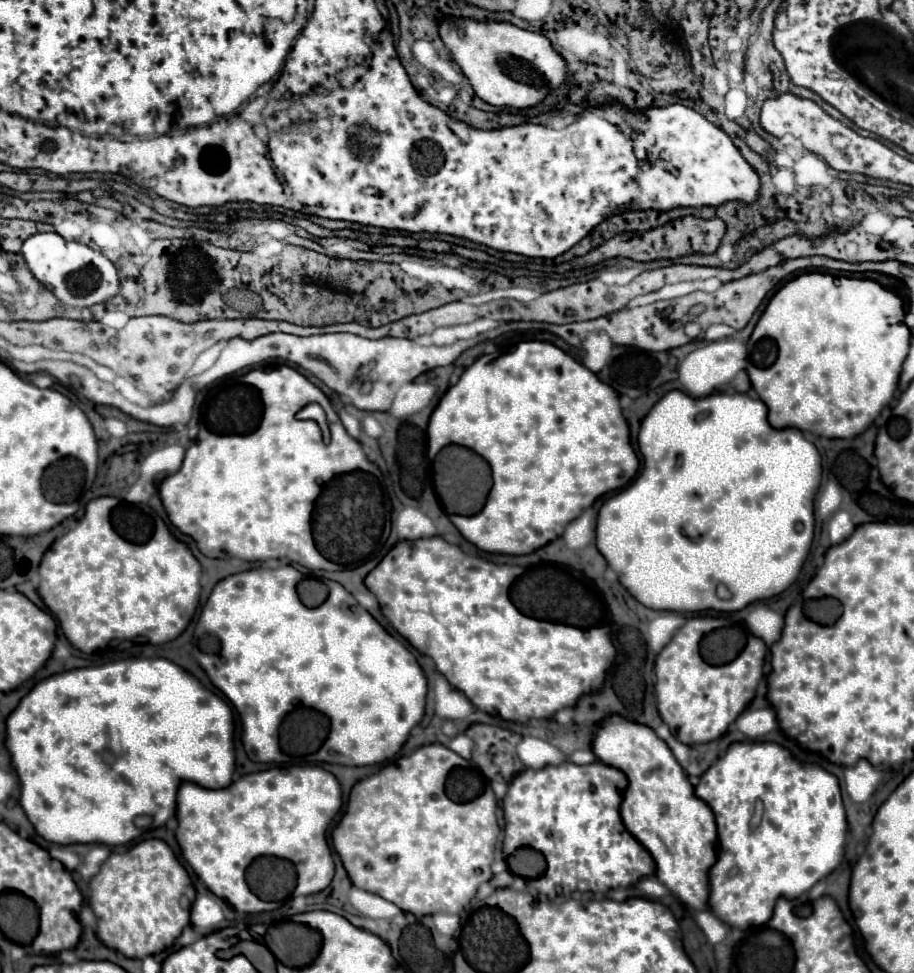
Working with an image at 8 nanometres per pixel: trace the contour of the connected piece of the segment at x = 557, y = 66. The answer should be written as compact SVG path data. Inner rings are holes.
M445 17L439 21L439 37L443 39L445 47L451 49L455 63L461 67L465 77L469 77L469 83L477 97L487 101L489 105L497 107L531 107L537 105L547 91L561 85L561 79L567 77L567 65L563 57L551 47L549 39L541 33L527 31L521 27L515 27L507 21L477 21L467 17Z

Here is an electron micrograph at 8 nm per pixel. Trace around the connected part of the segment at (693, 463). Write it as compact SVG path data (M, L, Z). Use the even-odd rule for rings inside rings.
M669 391L661 401L655 403L655 407L645 417L645 423L641 423L639 431L639 451L643 455L643 467L637 475L637 479L627 485L623 491L609 497L597 519L597 547L607 559L609 567L619 575L619 581L629 589L629 593L641 601L643 605L651 609L669 609L669 611L683 611L683 613L695 613L695 611L739 611L747 607L753 601L769 599L779 593L783 593L799 575L803 561L811 549L813 541L813 499L821 481L821 457L813 443L809 443L803 433L795 427L785 429L773 429L767 423L767 407L761 399L751 399L747 393L713 393L703 399L693 399L683 391ZM723 583L729 587L733 597L729 601L723 601L715 595L717 585Z

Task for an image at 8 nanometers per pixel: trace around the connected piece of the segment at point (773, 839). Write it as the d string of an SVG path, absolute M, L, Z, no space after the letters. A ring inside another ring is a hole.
M731 743L727 753L703 773L699 785L695 787L695 795L703 799L715 813L719 851L727 851L733 857L733 861L729 861L729 857L723 857L713 865L709 873L711 911L733 927L749 929L767 923L779 897L795 899L807 893L843 859L847 819L839 791L839 779L815 763L797 761L785 747L777 743ZM757 803L763 805L763 819L759 829L751 831L751 811Z

